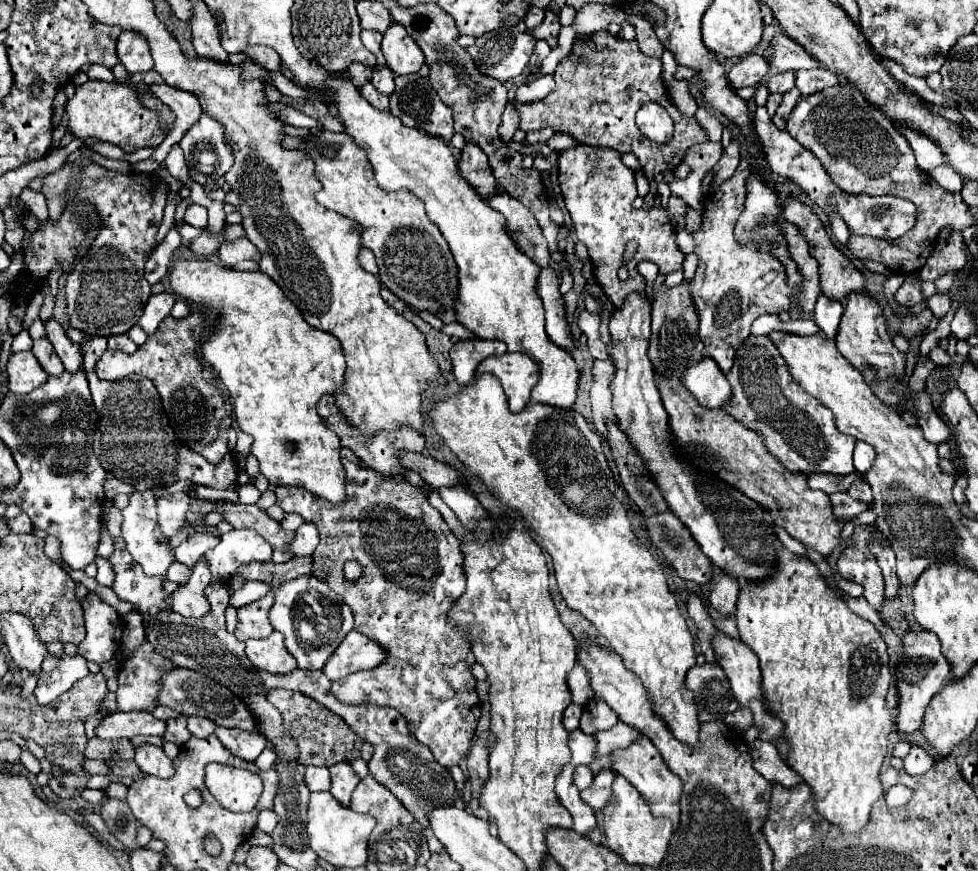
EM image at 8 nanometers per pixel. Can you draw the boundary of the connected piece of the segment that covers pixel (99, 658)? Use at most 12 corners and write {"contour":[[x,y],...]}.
{"contour":[[96,594],[82,602],[78,654],[102,664],[122,636],[122,618]]}

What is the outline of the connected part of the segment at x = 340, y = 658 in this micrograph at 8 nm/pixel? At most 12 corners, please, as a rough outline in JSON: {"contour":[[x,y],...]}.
{"contour":[[352,630],[322,672],[340,680],[386,662],[378,642]]}

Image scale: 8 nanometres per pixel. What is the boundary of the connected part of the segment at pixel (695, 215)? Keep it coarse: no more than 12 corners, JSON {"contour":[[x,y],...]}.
{"contour":[[687,206],[685,228],[696,232],[702,225],[702,213]]}

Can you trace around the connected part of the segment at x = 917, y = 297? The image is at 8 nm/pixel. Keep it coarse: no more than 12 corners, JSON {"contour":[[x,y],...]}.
{"contour":[[914,274],[904,278],[896,292],[902,306],[924,302],[922,280]]}

